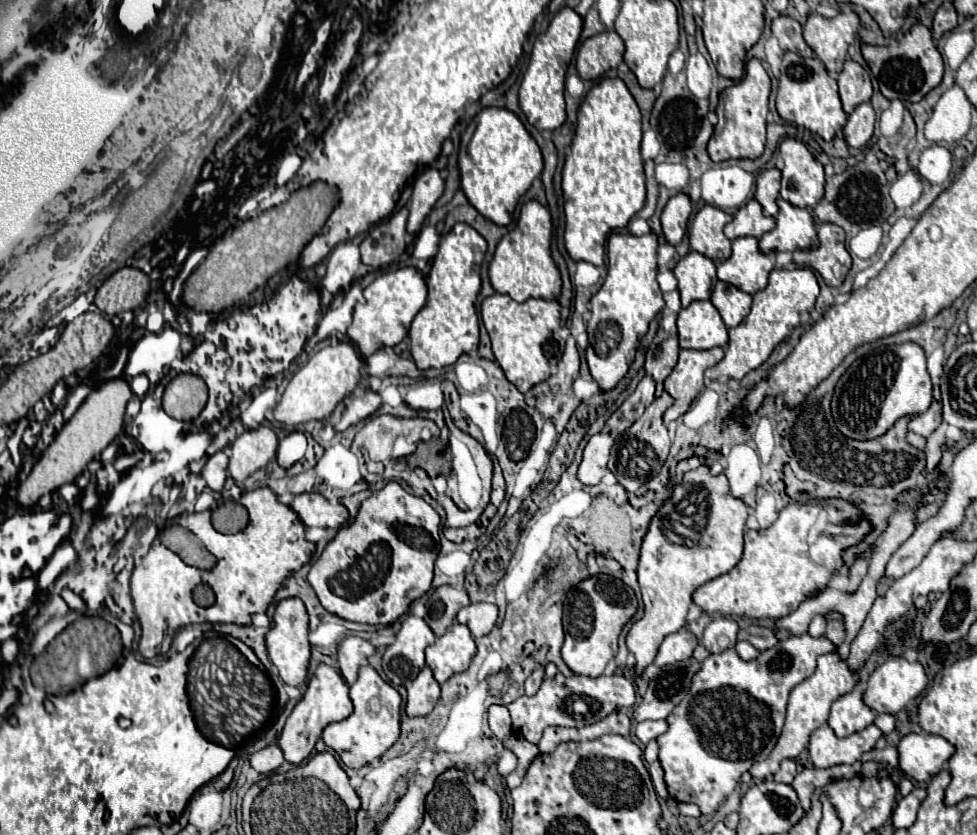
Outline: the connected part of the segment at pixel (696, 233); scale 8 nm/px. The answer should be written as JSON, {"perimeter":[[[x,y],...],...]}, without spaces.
{"perimeter":[[[703,205],[689,229],[689,241],[691,247],[707,257],[711,257],[715,263],[727,261],[731,255],[731,241],[725,237],[723,227],[733,217],[717,207]]]}

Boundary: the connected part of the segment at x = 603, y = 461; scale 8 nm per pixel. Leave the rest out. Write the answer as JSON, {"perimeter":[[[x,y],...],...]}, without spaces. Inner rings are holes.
{"perimeter":[[[599,433],[593,435],[583,451],[583,461],[579,465],[577,477],[585,485],[597,485],[601,477],[607,473],[607,461],[611,455],[615,439],[611,433]]]}

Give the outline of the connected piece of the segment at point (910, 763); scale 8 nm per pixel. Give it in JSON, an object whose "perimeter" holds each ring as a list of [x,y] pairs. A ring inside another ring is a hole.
{"perimeter":[[[909,733],[899,741],[899,765],[901,769],[919,783],[927,783],[945,767],[955,747],[931,733]]]}

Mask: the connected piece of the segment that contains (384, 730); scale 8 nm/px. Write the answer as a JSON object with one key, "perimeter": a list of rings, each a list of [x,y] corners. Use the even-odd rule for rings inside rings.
{"perimeter":[[[363,665],[359,669],[359,679],[351,685],[351,701],[353,713],[337,723],[331,723],[323,731],[323,741],[341,757],[347,767],[359,769],[375,759],[379,759],[397,739],[399,739],[399,723],[401,723],[401,695],[395,687],[381,679],[381,675],[371,667]]]}

